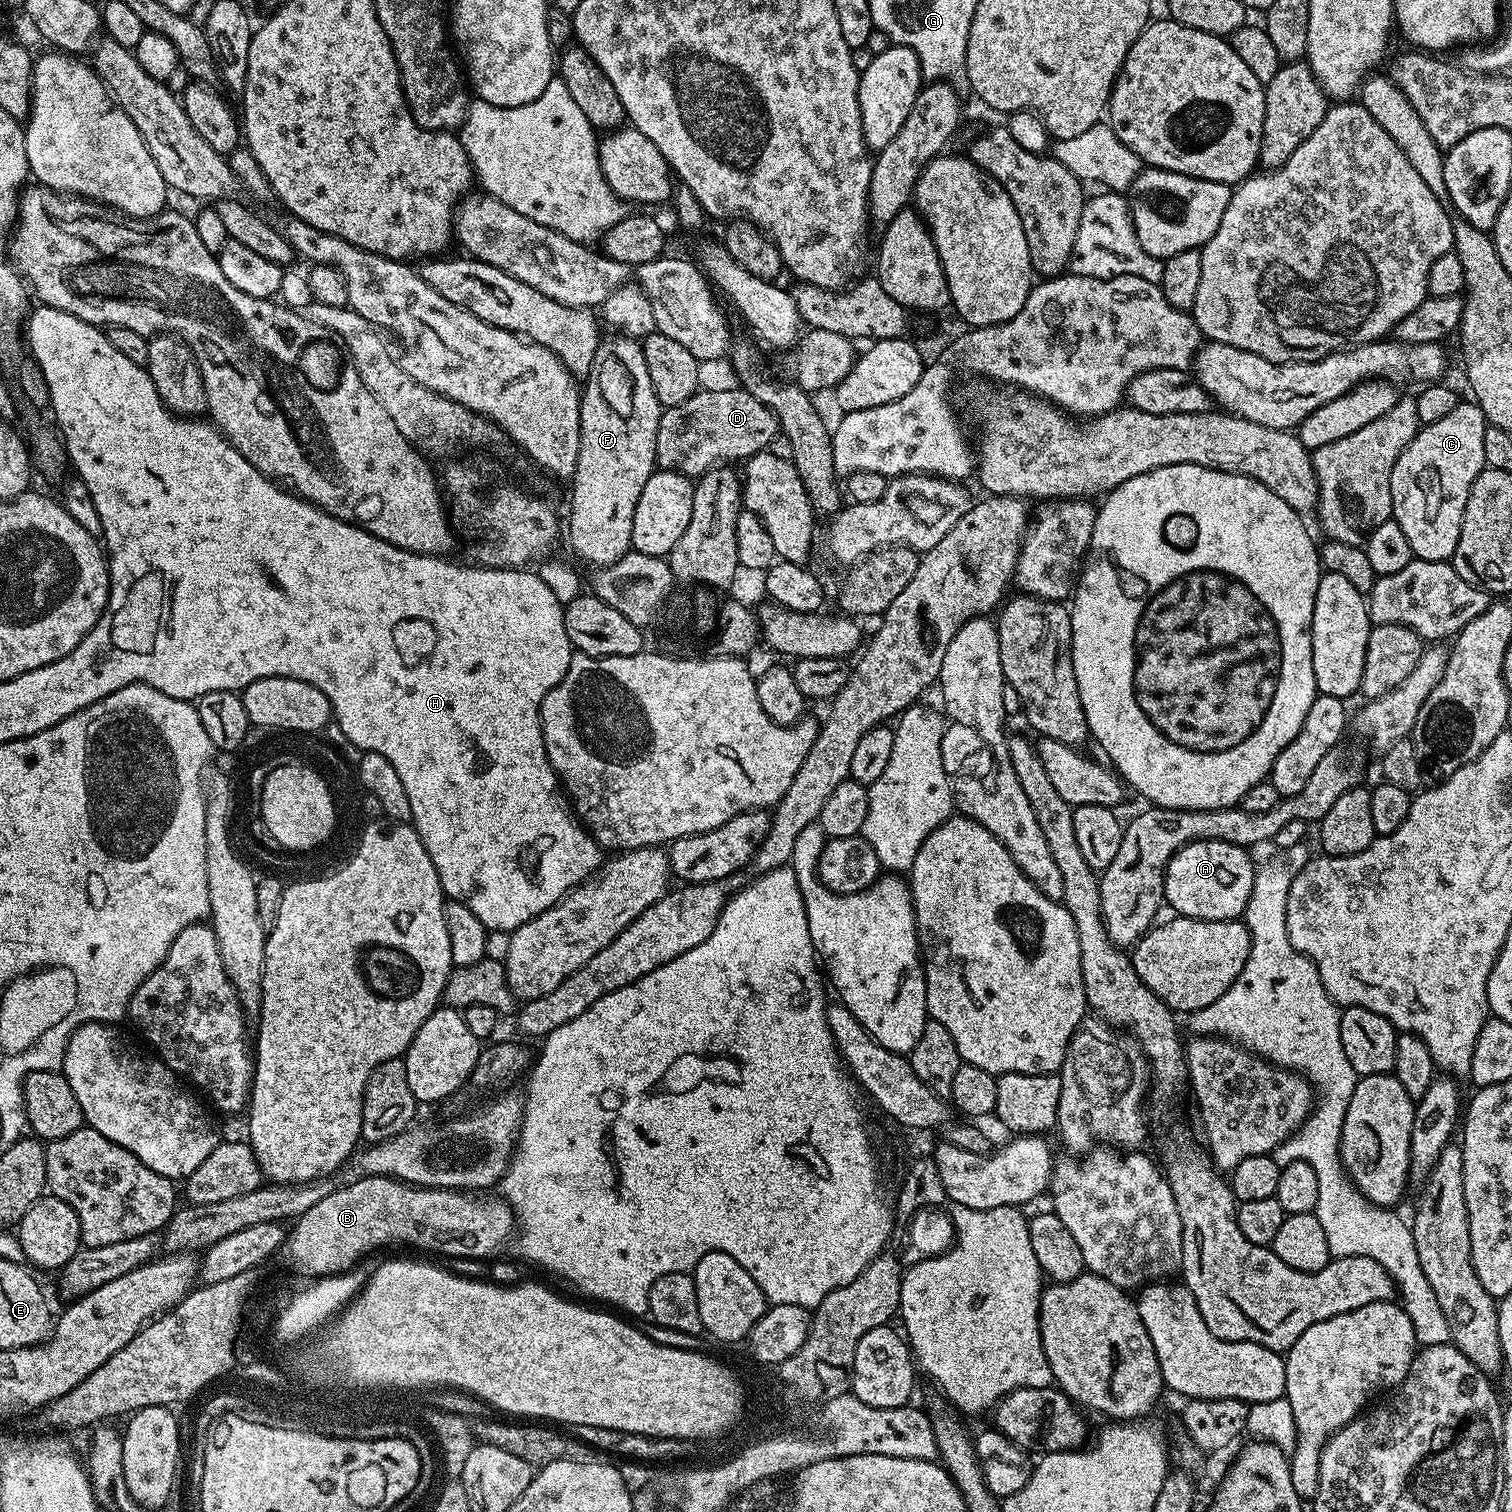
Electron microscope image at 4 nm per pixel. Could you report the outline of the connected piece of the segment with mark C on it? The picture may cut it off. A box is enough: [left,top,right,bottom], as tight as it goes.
[1390,402,1489,561]

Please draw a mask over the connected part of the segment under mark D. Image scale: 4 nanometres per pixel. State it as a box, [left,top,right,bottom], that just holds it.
[656,386,781,478]

